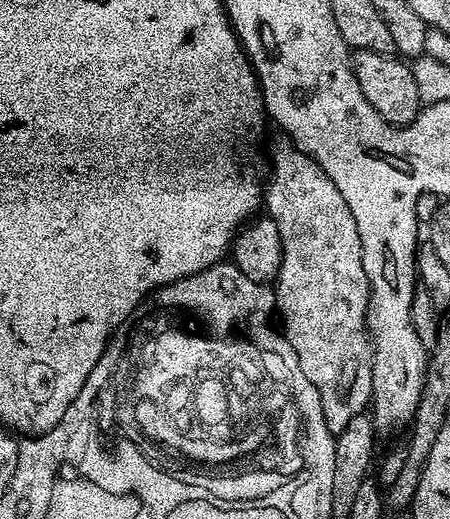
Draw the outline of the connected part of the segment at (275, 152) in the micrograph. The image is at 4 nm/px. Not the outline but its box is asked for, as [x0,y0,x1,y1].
[265,141,373,433]

